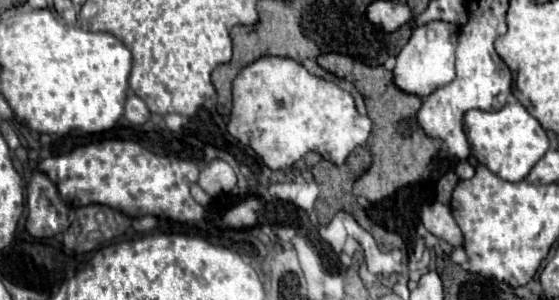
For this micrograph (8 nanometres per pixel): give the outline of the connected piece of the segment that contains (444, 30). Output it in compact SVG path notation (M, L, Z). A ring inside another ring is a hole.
M430 21L426 25L416 27L410 41L402 47L402 51L396 57L396 67L394 67L396 85L406 93L428 97L434 89L444 87L455 79L456 47L450 39L456 39L456 33L458 33L458 27L444 21Z

